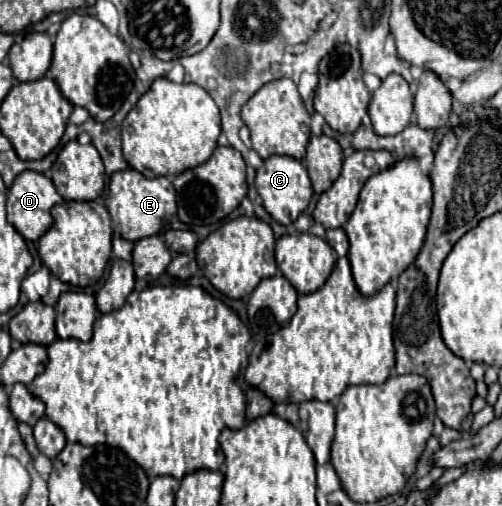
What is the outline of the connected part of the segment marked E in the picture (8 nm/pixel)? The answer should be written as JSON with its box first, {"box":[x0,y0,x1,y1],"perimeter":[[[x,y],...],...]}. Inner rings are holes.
{"box":[107,169,177,241],"perimeter":[[[135,169],[119,171],[109,181],[109,197],[107,197],[107,209],[113,219],[115,231],[127,239],[127,241],[139,241],[147,235],[157,235],[163,229],[169,227],[171,217],[177,213],[175,203],[175,189],[171,185],[171,179],[157,177],[147,179]]]}

